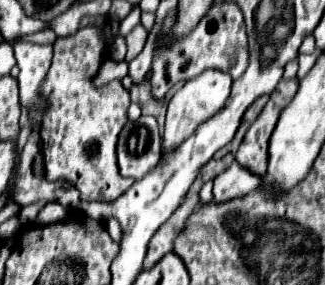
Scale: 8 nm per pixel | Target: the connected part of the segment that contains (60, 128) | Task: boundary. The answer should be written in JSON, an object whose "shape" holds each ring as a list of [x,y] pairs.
{"shape":[[[87,25],[75,35],[55,39],[53,63],[43,85],[49,97],[49,113],[41,127],[41,153],[45,159],[45,177],[49,181],[67,179],[81,191],[81,199],[111,201],[115,195],[127,191],[135,179],[123,177],[117,167],[117,139],[129,121],[129,91],[119,79],[101,87],[95,85],[105,55],[105,33],[97,25]]]}

